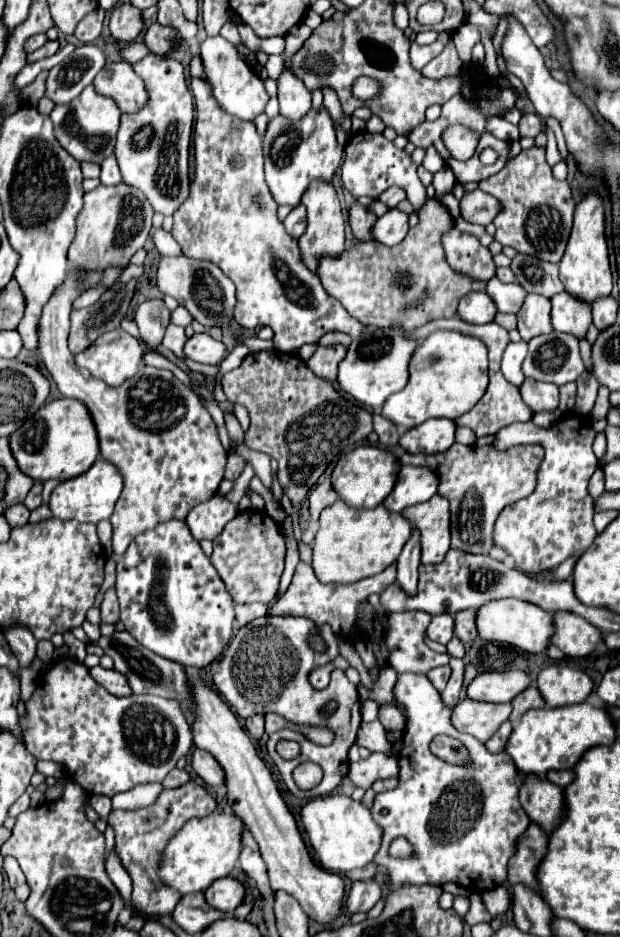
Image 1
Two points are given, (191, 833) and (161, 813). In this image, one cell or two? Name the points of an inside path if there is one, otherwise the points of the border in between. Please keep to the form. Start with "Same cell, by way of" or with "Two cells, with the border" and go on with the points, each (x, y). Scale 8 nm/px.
Two cells, with the border (162, 879), (158, 874), (158, 868), (166, 846), (174, 837), (174, 834), (177, 834), (187, 821), (206, 817), (220, 808)

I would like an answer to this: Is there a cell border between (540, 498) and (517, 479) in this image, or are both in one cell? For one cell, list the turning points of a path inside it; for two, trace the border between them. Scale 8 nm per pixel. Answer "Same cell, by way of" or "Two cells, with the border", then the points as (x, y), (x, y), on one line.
Two cells, with the border (494, 546), (494, 526), (501, 511), (507, 505), (528, 497), (535, 490), (537, 471), (544, 459), (544, 449)

